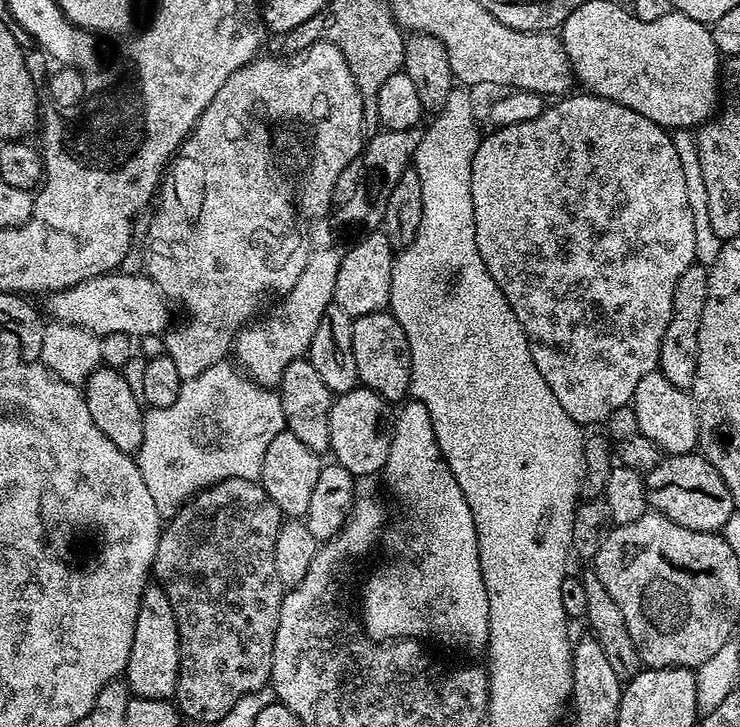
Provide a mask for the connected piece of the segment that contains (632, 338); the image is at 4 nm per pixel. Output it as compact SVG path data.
M568 94L555 102L549 103L538 118L530 122L518 122L514 126L497 127L481 139L474 154L472 173L470 174L470 194L472 195L472 213L478 254L486 262L490 278L502 290L510 310L518 318L522 330L528 339L528 349L534 358L534 366L546 378L546 386L554 390L554 398L562 402L562 410L574 418L581 426L599 425L607 420L618 406L631 404L638 382L646 374L657 371L660 363L660 343L662 334L672 317L674 306L674 288L678 278L696 260L694 254L694 214L690 210L690 198L686 198L686 177L682 174L682 158L674 150L669 129L650 122L638 110L630 110L613 100L591 94Z

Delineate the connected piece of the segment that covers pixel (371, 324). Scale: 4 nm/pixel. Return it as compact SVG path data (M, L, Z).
M391 311L355 317L352 322L352 345L354 366L358 366L358 381L363 387L378 393L386 402L400 402L409 395L412 387L410 342L406 342L406 330L402 330Z

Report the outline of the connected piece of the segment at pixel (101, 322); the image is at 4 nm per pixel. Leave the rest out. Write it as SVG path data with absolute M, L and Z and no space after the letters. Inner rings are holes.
M146 274L120 275L95 276L83 280L81 284L51 293L47 297L51 319L60 321L61 324L73 324L74 327L85 328L86 331L99 337L122 333L139 338L151 332L163 333L169 327L170 304L165 300L162 290Z

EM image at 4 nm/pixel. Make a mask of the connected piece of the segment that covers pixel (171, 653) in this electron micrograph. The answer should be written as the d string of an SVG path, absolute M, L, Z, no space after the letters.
M152 582L145 587L140 599L138 622L134 622L134 646L130 646L130 658L123 671L128 691L132 696L172 700L176 695L179 669L180 639L174 606L170 606L166 589Z

